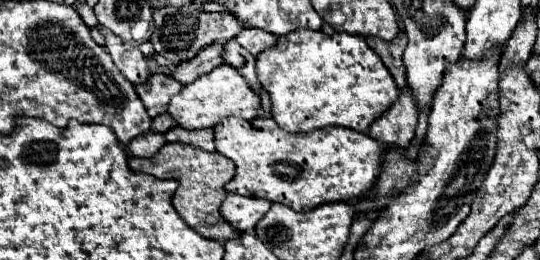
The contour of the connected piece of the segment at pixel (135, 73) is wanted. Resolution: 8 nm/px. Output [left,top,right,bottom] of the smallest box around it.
[96,24,150,86]

